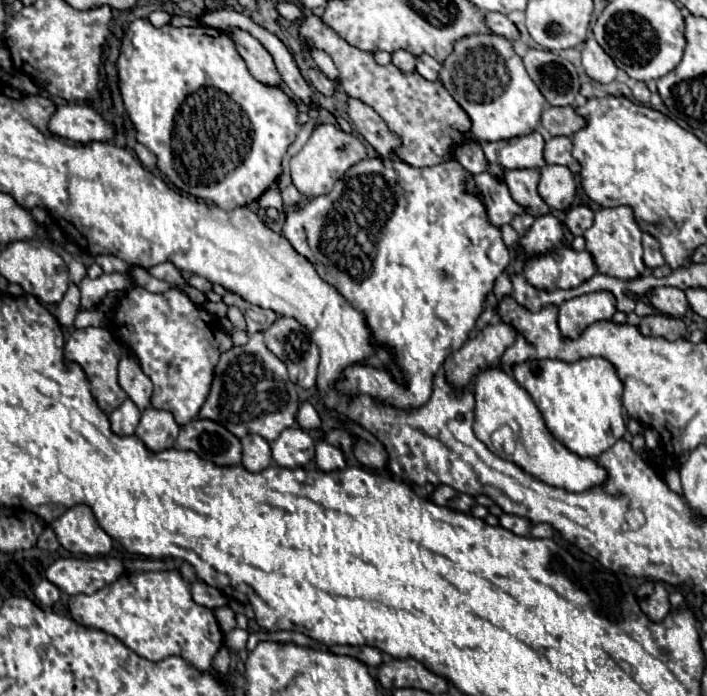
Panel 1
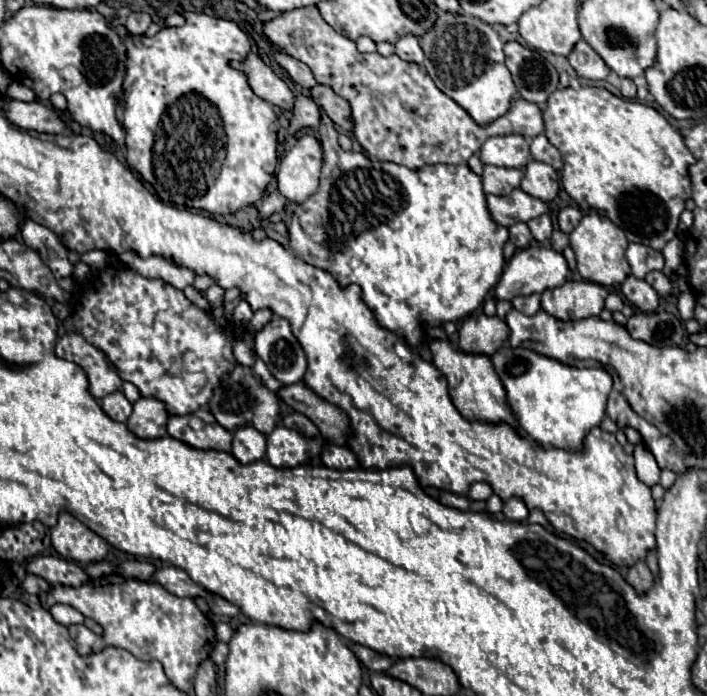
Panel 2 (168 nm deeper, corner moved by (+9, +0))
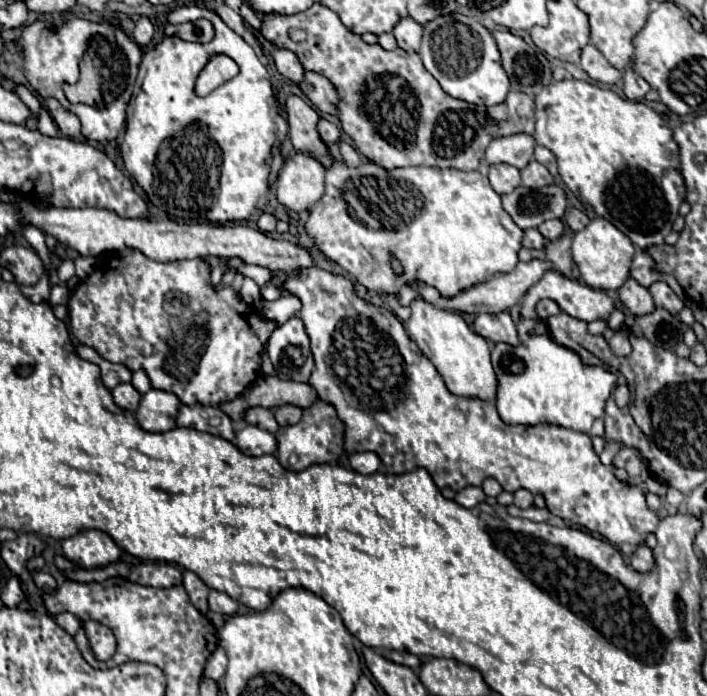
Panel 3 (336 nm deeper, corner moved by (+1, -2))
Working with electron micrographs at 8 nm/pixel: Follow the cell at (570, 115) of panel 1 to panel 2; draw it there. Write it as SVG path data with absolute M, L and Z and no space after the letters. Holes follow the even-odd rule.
M302 6L292 12L284 12L284 14L276 16L274 20L264 22L262 32L272 44L282 48L292 58L304 62L312 70L318 84L330 86L338 96L348 100L350 110L352 110L352 120L354 120L352 134L356 136L360 146L370 156L376 156L378 160L396 162L396 164L402 164L408 168L422 168L424 164L440 164L440 162L456 166L456 164L466 164L468 158L472 154L476 154L480 150L480 146L484 144L484 140L490 136L502 136L502 134L512 132L512 134L520 134L524 138L534 138L544 130L544 120L542 120L540 108L532 102L526 102L520 96L512 98L510 110L504 116L496 118L494 122L490 122L486 126L476 124L464 108L460 108L452 98L448 98L444 92L440 92L436 88L436 84L432 84L432 78L428 76L428 72L424 72L422 64L406 62L396 54L380 56L378 52L372 52L372 54L358 52L356 44L350 38L338 34L330 24L326 24L322 20L316 6Z

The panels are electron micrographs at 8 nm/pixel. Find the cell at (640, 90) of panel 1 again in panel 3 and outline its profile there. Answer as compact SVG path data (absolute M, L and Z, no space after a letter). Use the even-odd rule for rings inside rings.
M634 70L624 72L624 94L626 94L626 98L644 100L648 90L650 90L650 84L642 76L638 76Z

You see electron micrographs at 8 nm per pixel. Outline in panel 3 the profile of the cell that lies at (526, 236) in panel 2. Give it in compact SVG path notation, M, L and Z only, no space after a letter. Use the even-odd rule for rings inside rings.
M530 228L524 232L524 238L522 238L524 248L544 248L546 244L548 244L546 238L536 228Z

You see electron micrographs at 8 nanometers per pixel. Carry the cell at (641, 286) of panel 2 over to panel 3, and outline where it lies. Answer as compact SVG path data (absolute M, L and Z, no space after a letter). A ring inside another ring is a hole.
M628 278L622 288L618 290L622 304L636 316L640 314L650 314L656 306L652 302L652 294L648 294L648 288L640 286L634 278Z

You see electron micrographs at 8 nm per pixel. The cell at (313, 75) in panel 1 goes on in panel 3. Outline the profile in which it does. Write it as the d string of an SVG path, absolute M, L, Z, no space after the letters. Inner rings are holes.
M276 48L272 52L272 58L276 62L276 68L278 72L292 80L292 82L302 82L304 80L304 66L300 66L300 60L296 58L296 54L292 54L290 50L282 50L282 48Z

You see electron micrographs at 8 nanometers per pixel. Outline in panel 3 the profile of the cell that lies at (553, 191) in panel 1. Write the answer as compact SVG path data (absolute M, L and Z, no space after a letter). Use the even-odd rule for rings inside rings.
M532 160L524 170L520 170L522 172L522 184L526 186L526 188L536 188L536 186L552 186L554 184L554 178L552 178L552 174L548 172L548 168L546 166L542 166L540 162L536 162L536 160Z

